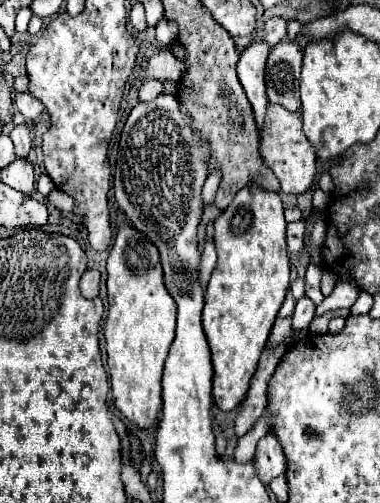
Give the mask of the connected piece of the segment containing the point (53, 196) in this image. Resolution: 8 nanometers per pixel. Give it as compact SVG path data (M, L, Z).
M57 190L49 194L47 202L49 202L49 204L53 204L55 208L63 210L63 212L71 212L71 210L73 210L73 206L75 206L75 200L73 200L71 196L67 196L65 192L57 192Z

